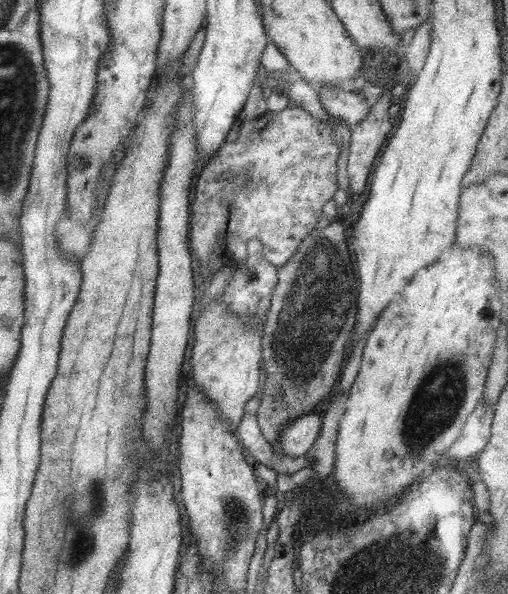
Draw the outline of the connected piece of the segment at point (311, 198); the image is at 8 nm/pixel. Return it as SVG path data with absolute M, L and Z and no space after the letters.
M291 105L285 110L275 113L273 111L267 110L262 115L259 115L258 118L253 118L250 120L245 119L243 116L243 123L241 129L239 130L239 137L233 142L225 142L221 144L219 152L209 160L197 178L195 178L195 202L190 206L192 214L190 215L190 246L193 246L199 262L201 262L201 276L203 276L203 282L205 285L210 284L212 281L211 276L213 276L213 271L211 271L211 266L209 265L209 256L211 252L217 252L217 250L225 251L227 249L227 237L230 235L237 236L239 240L247 243L253 237L257 240L261 240L263 244L263 250L265 252L265 258L267 262L271 262L273 266L282 267L285 266L285 263L297 252L301 240L315 229L315 224L319 219L324 215L323 207L329 199L333 198L333 195L338 190L338 178L337 178L337 158L341 154L341 147L335 143L335 137L333 137L333 126L332 124L324 123L319 121L316 118L313 118L303 108L296 105Z

